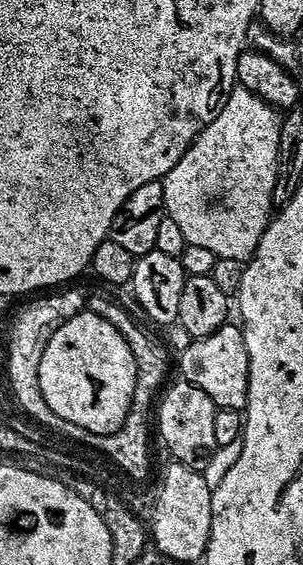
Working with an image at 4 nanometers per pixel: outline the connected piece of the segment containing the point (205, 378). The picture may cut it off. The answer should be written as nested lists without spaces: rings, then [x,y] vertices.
[[[225,324],[209,336],[191,338],[188,346],[179,354],[178,377],[193,384],[213,400],[221,410],[242,411],[249,392],[249,352],[245,348],[245,336],[238,325]]]

